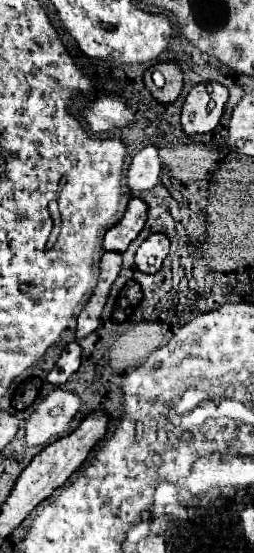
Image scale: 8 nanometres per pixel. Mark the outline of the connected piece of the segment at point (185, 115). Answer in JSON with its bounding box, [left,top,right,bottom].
[181,82,229,134]

